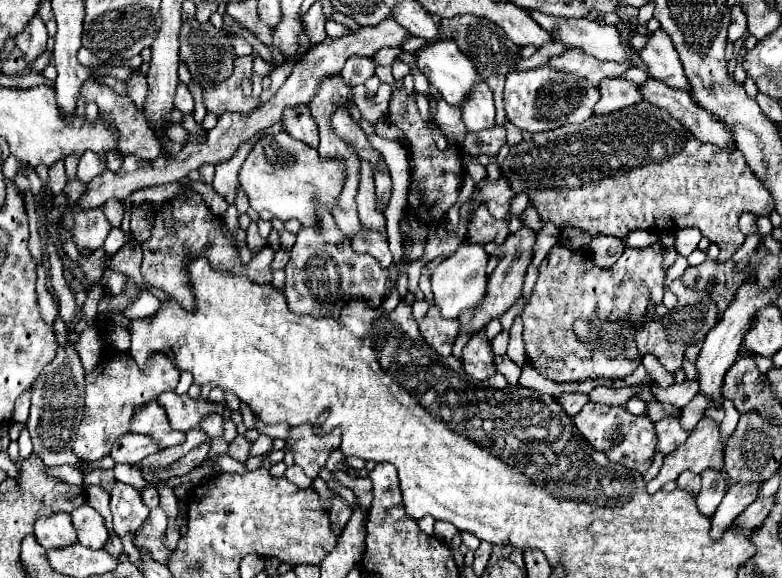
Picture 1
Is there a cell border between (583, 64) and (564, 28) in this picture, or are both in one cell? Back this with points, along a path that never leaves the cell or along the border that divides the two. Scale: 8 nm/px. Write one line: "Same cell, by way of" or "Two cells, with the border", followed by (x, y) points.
Two cells, with the border (567, 48), (583, 49), (588, 55), (599, 60), (616, 63), (629, 61), (631, 66)

